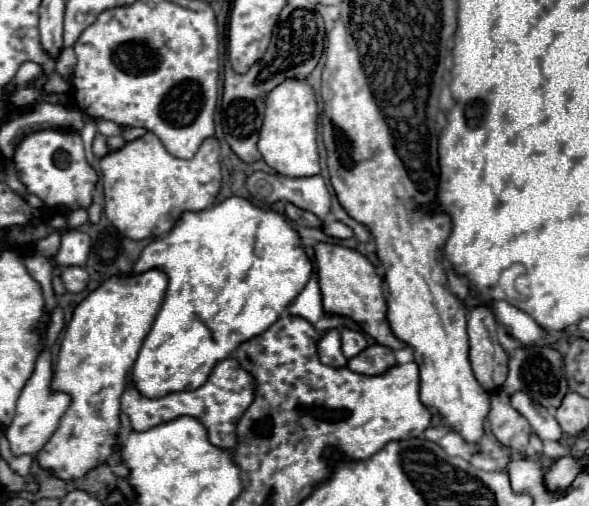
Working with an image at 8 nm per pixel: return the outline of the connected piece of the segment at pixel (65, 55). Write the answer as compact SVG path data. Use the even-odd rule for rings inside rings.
M65 47L63 53L61 53L61 57L57 59L57 73L61 73L65 79L69 79L70 84L72 83L71 73L73 73L75 61L77 61L77 57L75 57L73 47Z

